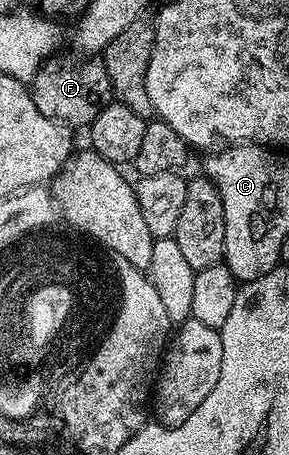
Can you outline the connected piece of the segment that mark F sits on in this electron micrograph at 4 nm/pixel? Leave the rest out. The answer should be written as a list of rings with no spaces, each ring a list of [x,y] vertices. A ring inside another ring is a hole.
[[[49,57],[40,66],[40,72],[30,81],[30,90],[38,113],[55,119],[73,129],[87,128],[102,113],[106,104],[113,102],[110,73],[100,57],[80,57],[76,59],[56,59]]]

